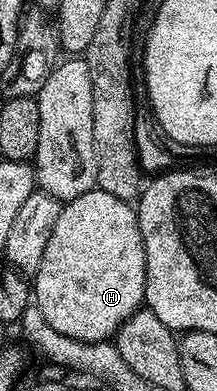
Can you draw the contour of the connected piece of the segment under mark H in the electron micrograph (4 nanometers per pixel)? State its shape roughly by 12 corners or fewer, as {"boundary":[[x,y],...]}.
{"boundary":[[68,200],[31,295],[63,337],[112,340],[145,302],[134,204]]}

